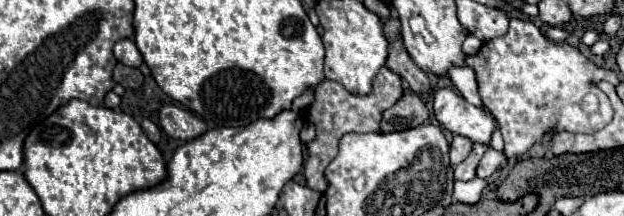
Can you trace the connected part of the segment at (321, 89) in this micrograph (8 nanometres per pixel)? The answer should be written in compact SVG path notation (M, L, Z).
M382 68L378 72L378 76L374 80L374 88L368 96L354 96L354 94L346 92L346 88L342 84L332 82L332 80L324 80L316 88L314 100L308 106L308 112L304 114L304 120L308 118L306 122L314 124L314 128L316 128L316 140L308 144L308 160L304 164L308 186L318 190L318 192L324 192L328 188L324 170L334 160L334 156L338 154L340 138L348 132L380 132L382 112L386 108L392 108L402 98L402 94L404 94L402 78L388 68Z

